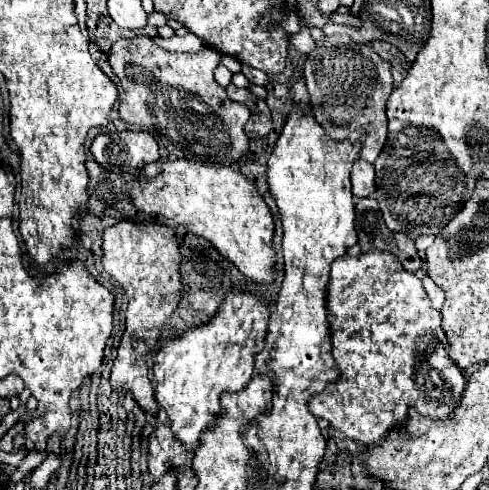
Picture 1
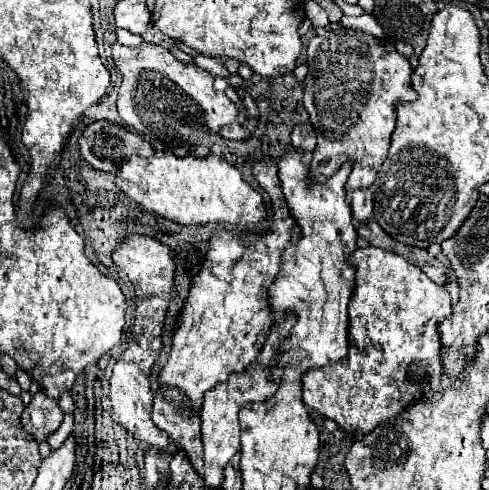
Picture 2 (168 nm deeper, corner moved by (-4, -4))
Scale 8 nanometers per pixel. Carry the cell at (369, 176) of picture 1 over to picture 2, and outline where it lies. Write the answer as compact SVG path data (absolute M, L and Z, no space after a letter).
M357 189L351 193L351 215L357 223L369 221L373 213L373 195L369 189Z

